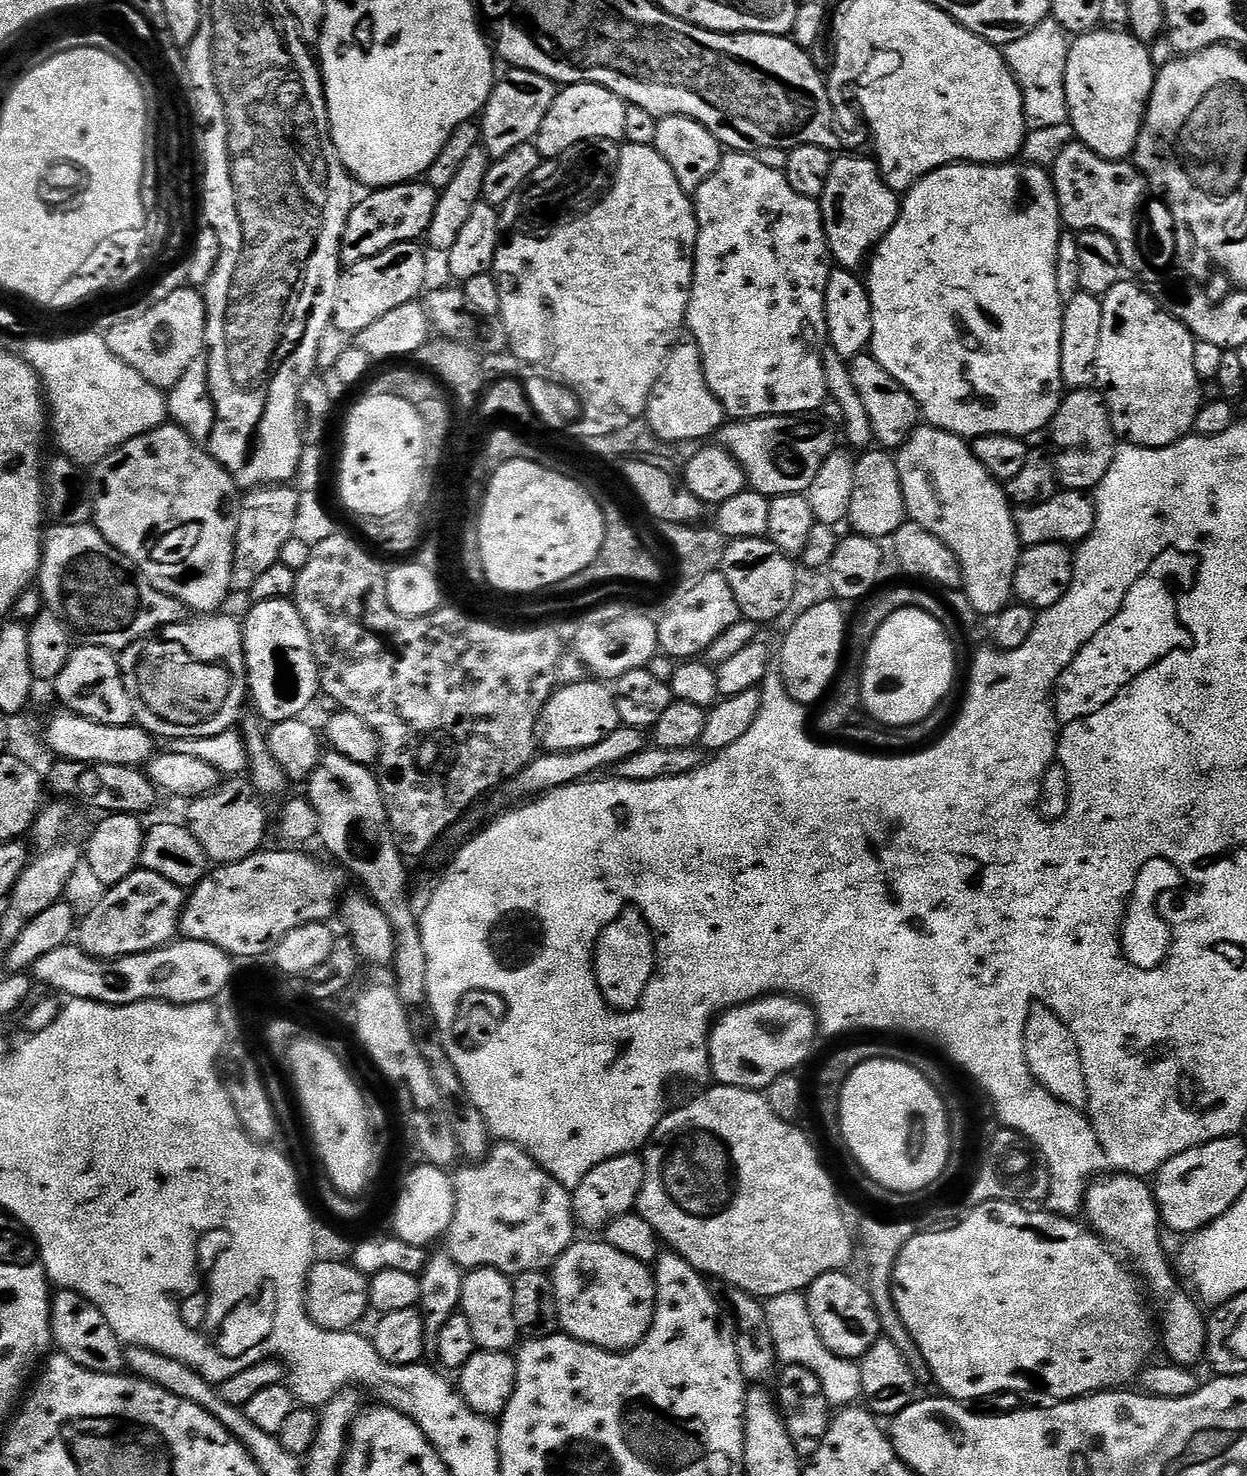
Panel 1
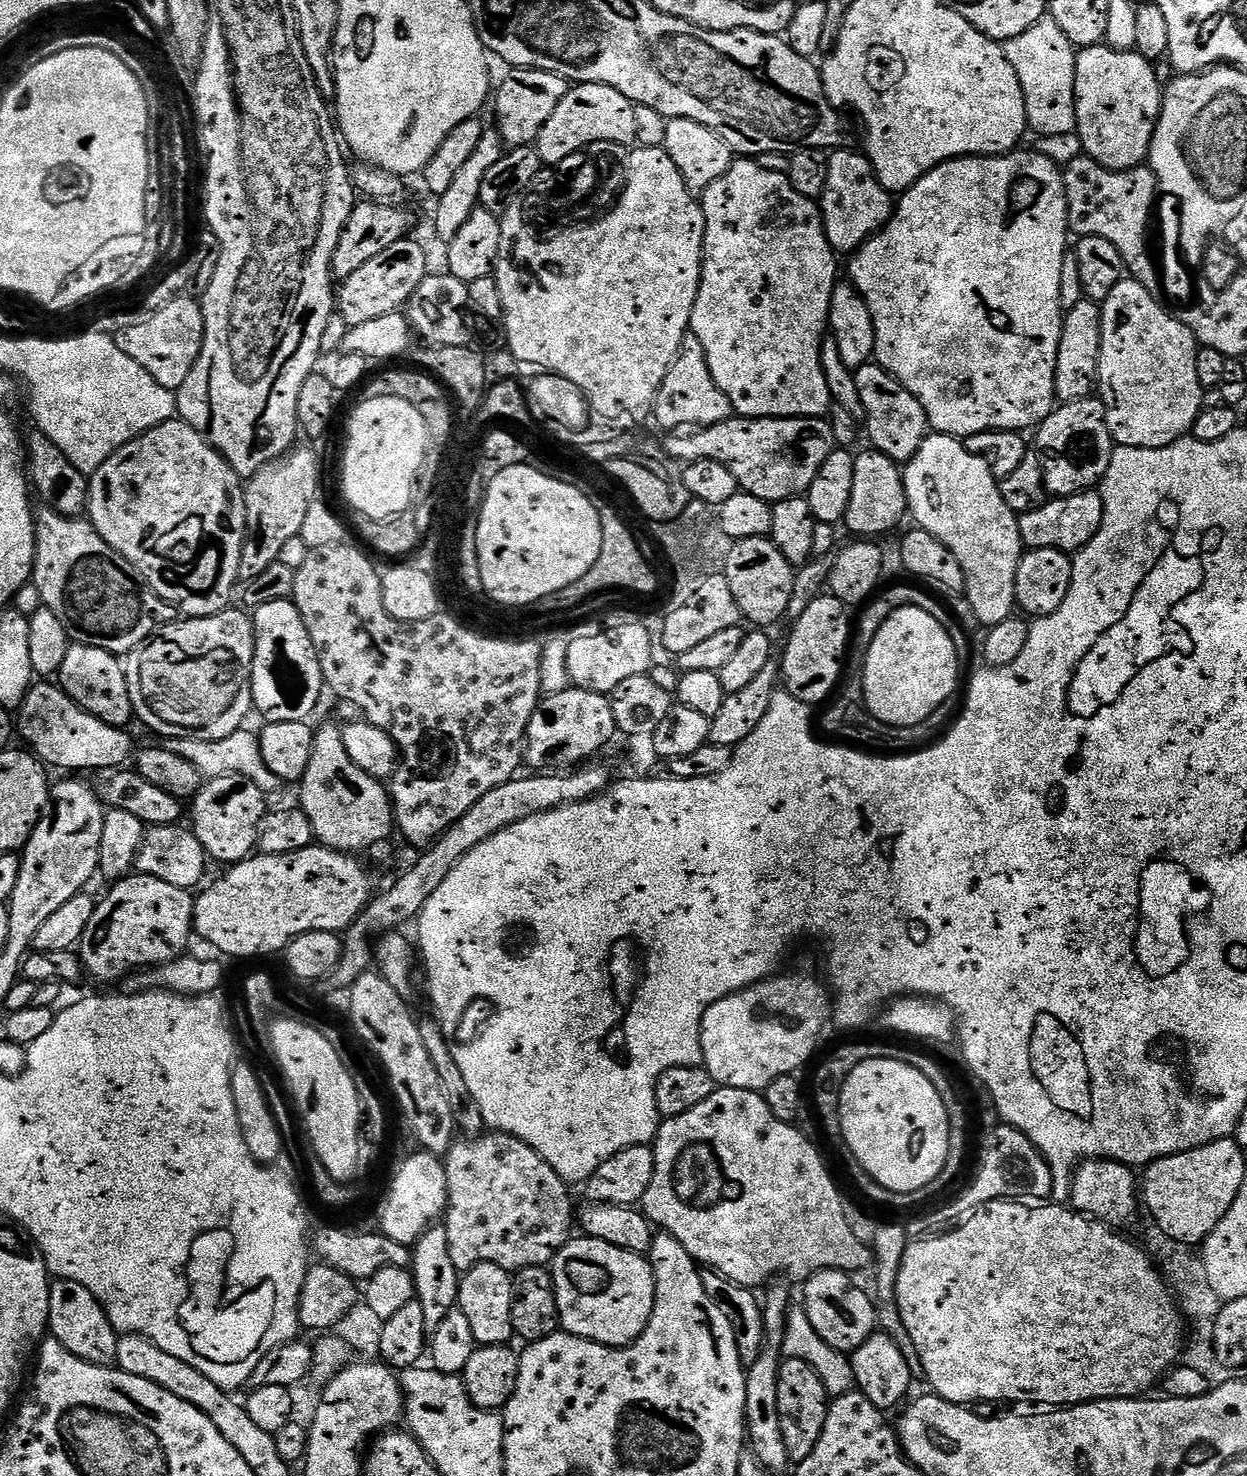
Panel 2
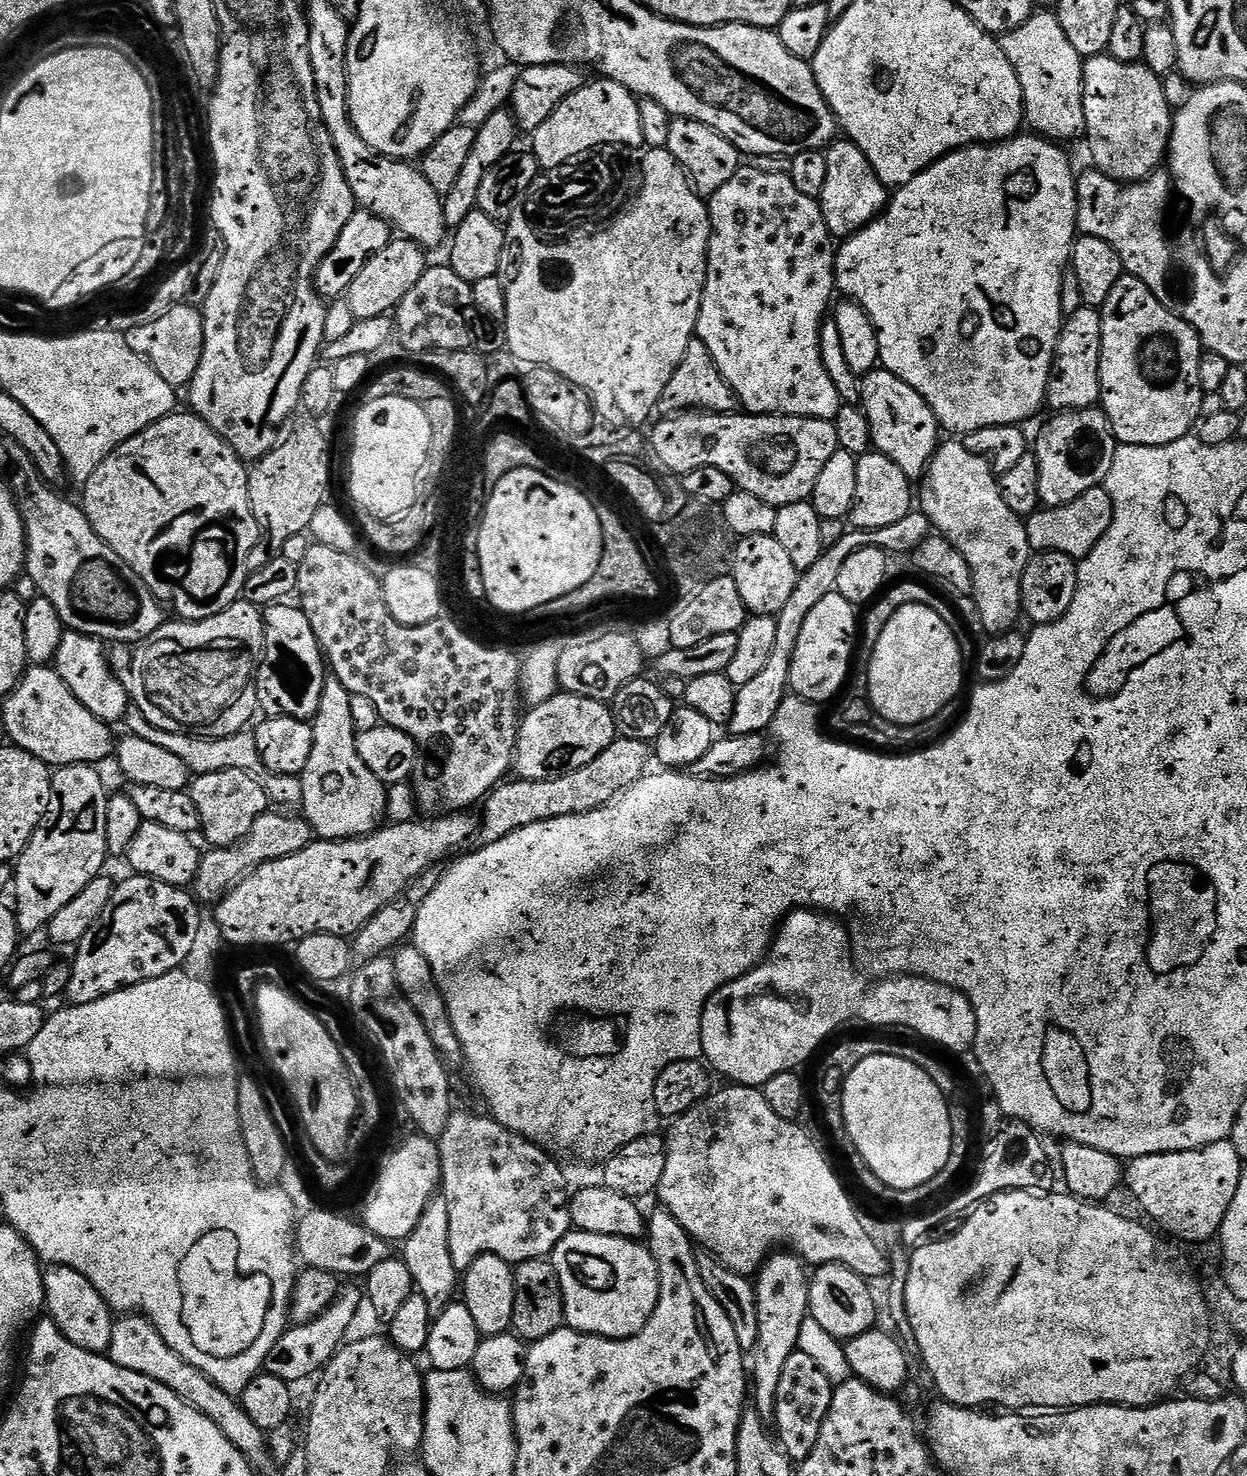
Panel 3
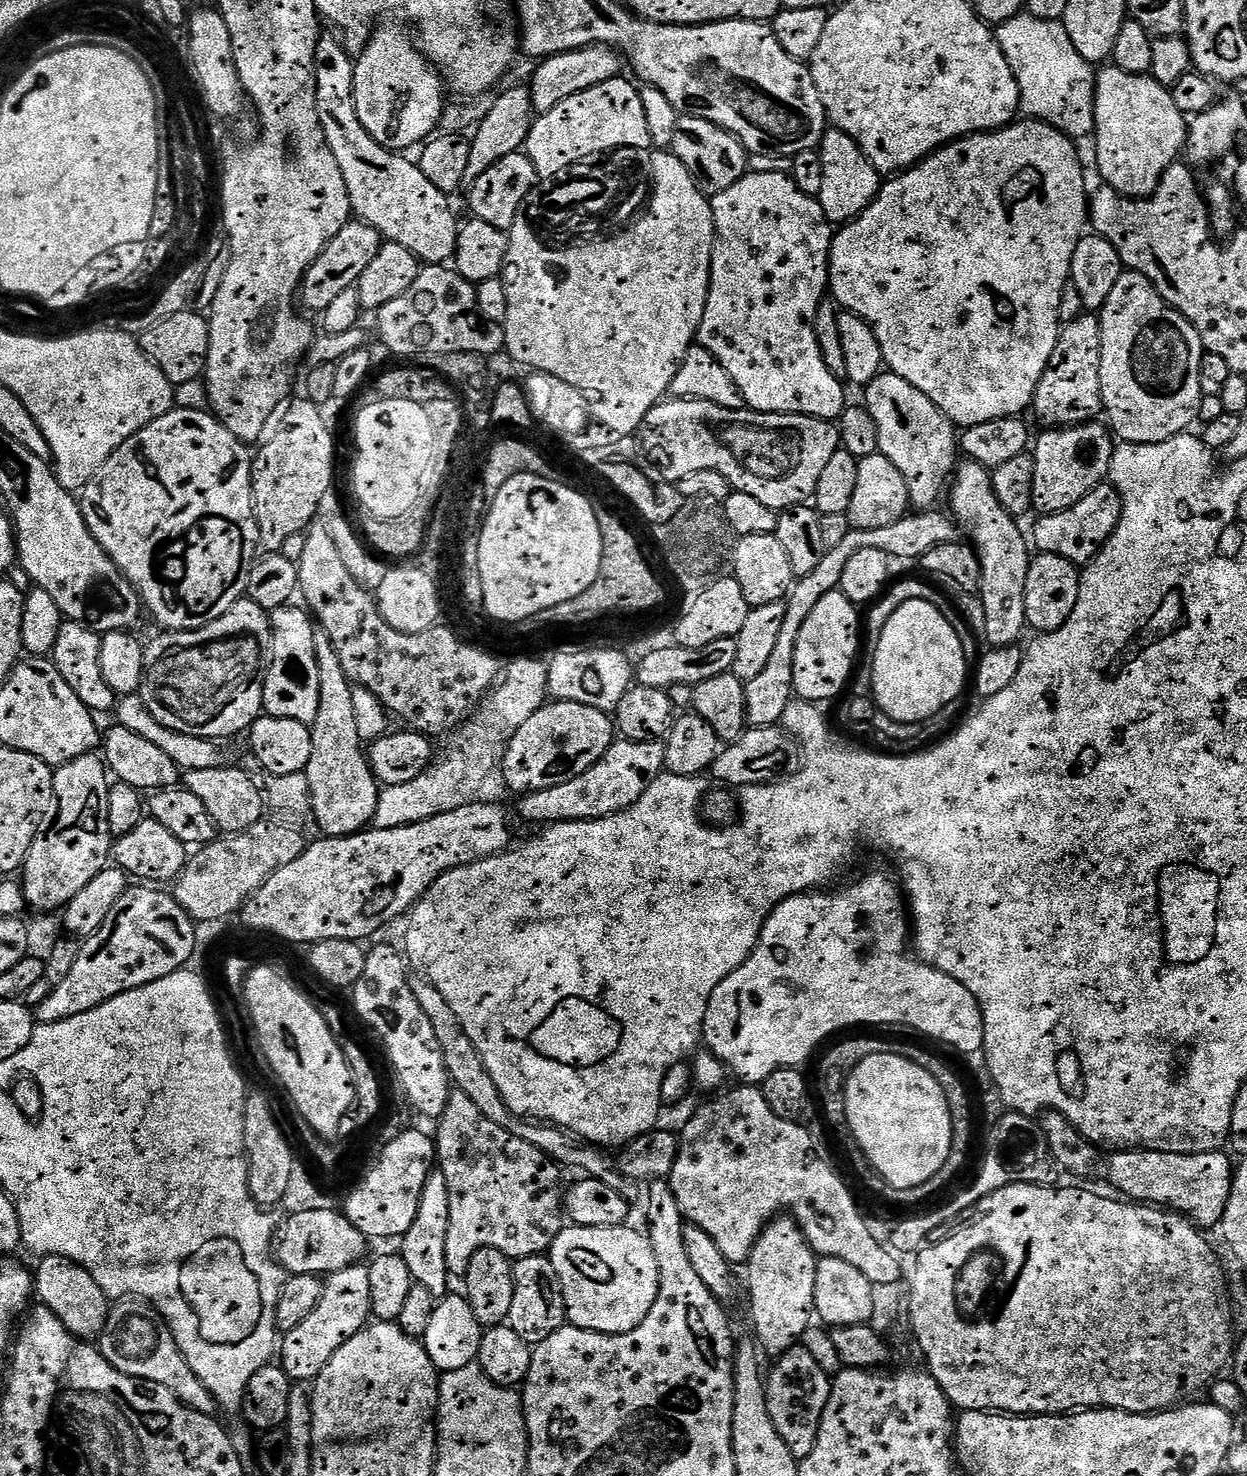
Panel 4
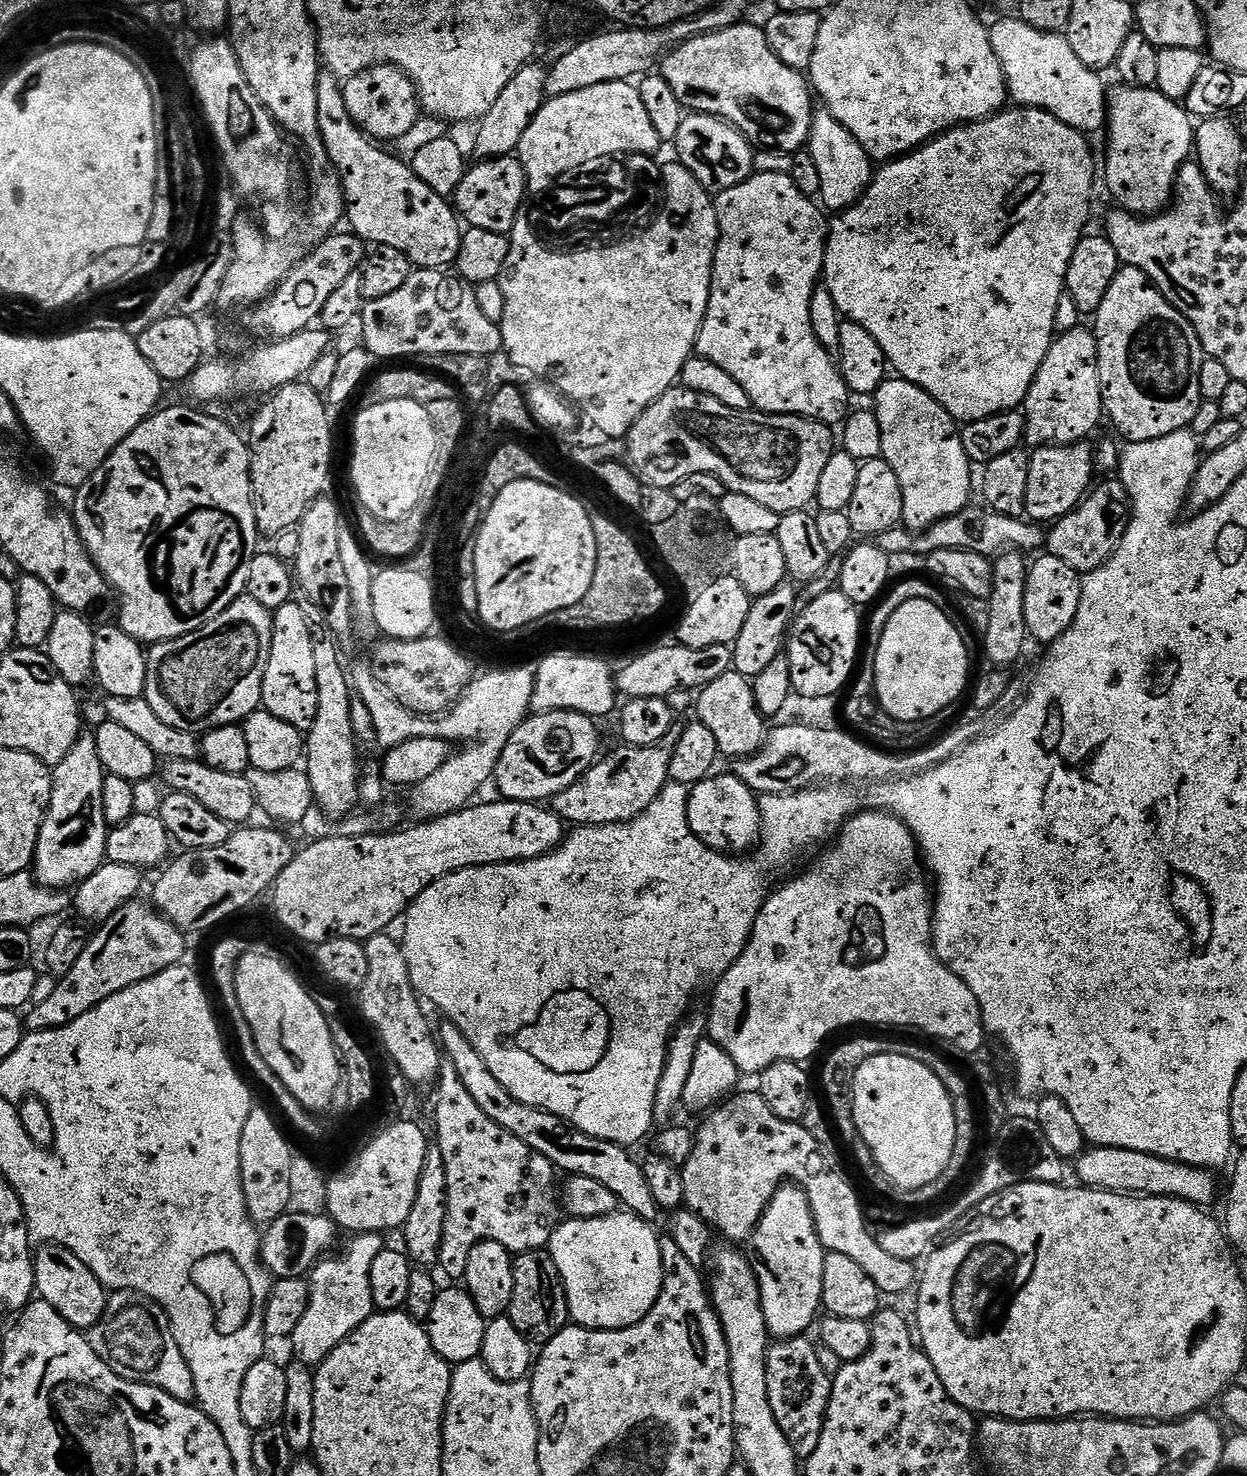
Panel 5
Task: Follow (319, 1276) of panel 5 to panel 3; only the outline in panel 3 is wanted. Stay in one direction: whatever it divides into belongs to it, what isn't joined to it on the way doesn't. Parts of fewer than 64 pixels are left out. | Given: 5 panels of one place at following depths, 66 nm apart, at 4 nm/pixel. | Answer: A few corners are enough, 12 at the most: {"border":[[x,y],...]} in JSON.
{"border":[[341,1287],[317,1320],[289,1327],[263,1371],[299,1385],[345,1343],[362,1292]]}

